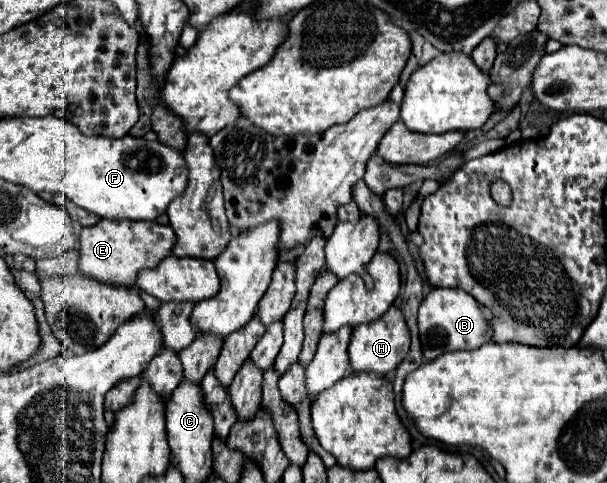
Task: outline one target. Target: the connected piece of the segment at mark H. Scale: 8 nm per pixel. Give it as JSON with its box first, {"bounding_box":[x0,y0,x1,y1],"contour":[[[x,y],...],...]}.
{"bounding_box":[348,306,410,374],"contour":[[[392,306],[382,318],[354,328],[352,342],[348,346],[348,354],[350,354],[350,364],[352,364],[354,372],[388,374],[404,360],[404,356],[408,354],[408,348],[410,348],[410,330],[406,326],[404,314],[398,306]]]}

